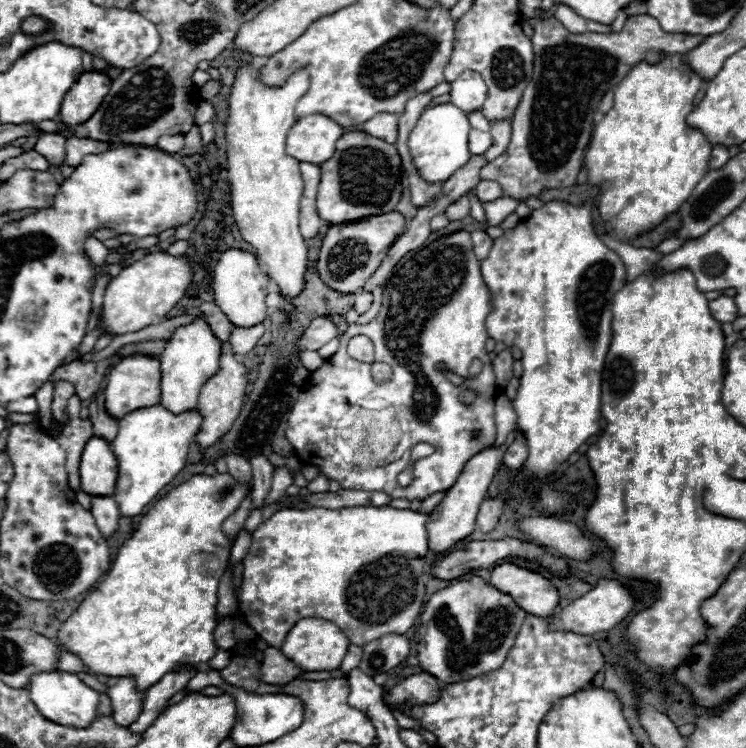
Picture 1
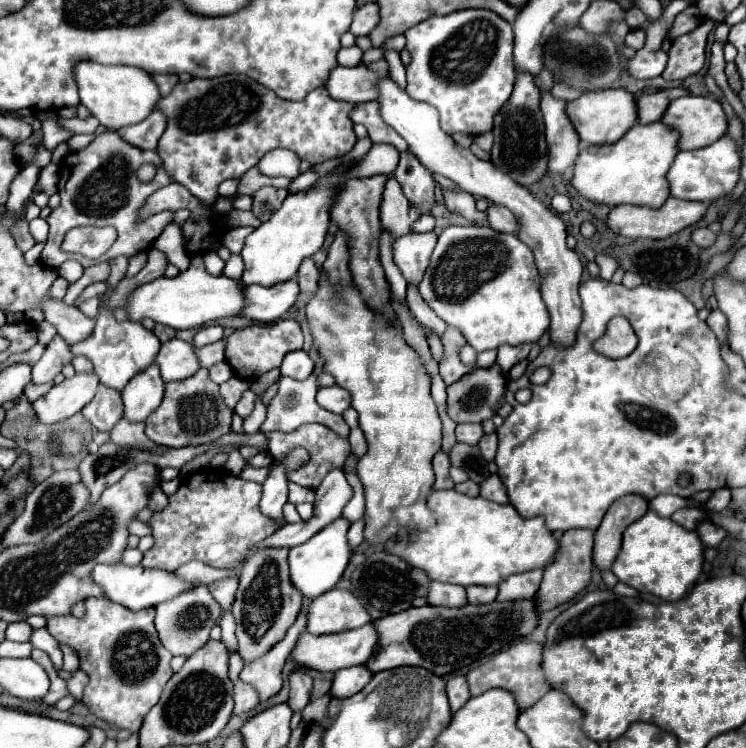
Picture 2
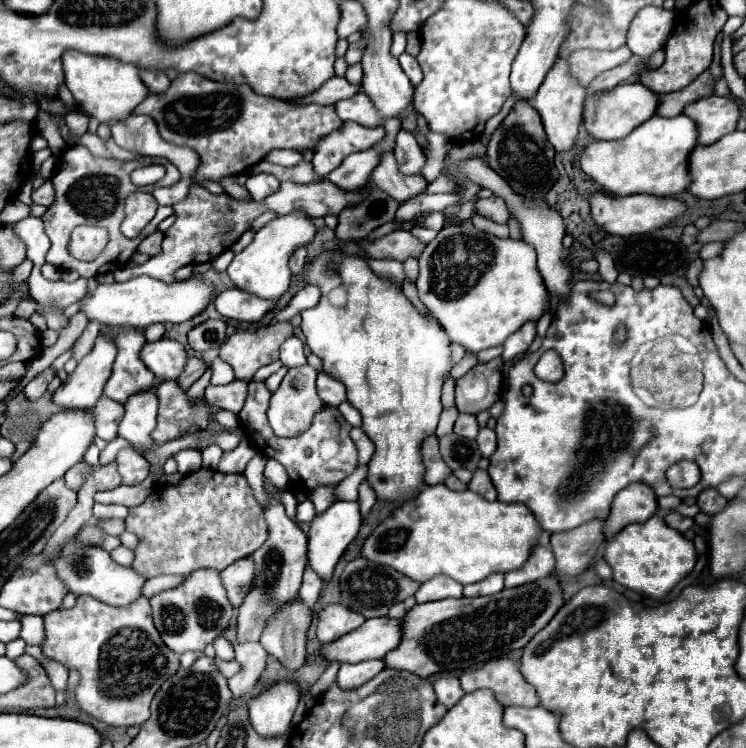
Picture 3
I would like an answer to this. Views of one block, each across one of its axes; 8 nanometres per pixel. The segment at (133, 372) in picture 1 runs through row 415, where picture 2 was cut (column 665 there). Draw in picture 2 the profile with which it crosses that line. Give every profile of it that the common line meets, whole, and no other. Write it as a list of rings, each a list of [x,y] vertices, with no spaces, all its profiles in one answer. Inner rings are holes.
[[[682,96],[672,100],[660,122],[680,134],[678,150],[704,148],[726,132],[726,114],[712,96]]]

